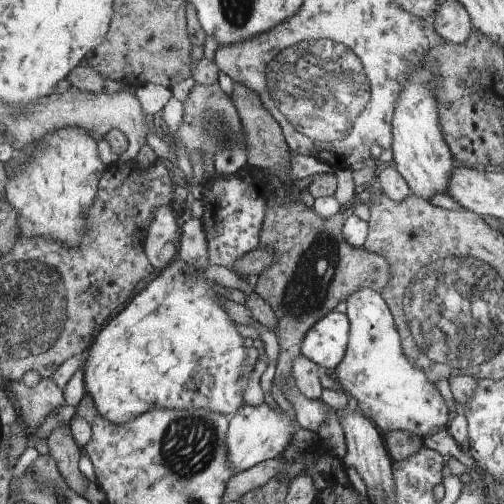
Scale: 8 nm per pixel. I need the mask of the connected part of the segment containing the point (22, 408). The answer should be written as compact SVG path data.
M41 376L34 387L29 388L19 380L7 383L5 388L17 405L19 416L30 434L47 420L53 408L66 404L64 390L55 384L51 376Z

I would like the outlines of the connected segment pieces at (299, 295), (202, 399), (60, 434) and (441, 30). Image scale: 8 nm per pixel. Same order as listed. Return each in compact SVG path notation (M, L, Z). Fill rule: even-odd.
M343 210L329 218L317 216L313 224L317 234L309 234L301 244L295 244L281 262L268 268L257 284L257 292L271 304L278 318L275 333L281 350L272 383L279 387L286 399L286 380L292 376L294 360L302 354L305 335L341 302L347 302L351 294L367 288L381 292L392 278L383 255L368 251L364 246L354 247L345 238L346 220Z
M175 258L171 266L163 269L162 273L156 279L153 279L153 282L150 282L149 286L146 286L145 290L142 290L141 294L138 294L137 298L134 298L129 303L129 306L126 306L125 310L121 311L121 314L117 315L117 318L110 319L109 324L101 330L97 335L97 340L85 354L86 357L83 364L85 390L91 396L97 414L100 413L103 418L110 420L113 424L124 425L128 422L133 422L133 420L144 415L148 410L156 408L185 410L209 409L232 416L241 405L245 404L243 402L245 400L243 398L245 380L244 377L241 377L241 370L243 370L243 364L245 364L245 358L247 358L247 348L245 348L243 338L237 332L236 323L231 320L231 316L223 310L223 306L218 302L219 298L225 298L211 288L211 283L214 281L208 281L203 278L202 273L204 271L187 264L187 262L181 259L176 261L177 259L179 258Z
M69 425L57 426L53 432L49 433L46 443L48 455L56 458L58 467L65 475L70 487L82 495L88 480L83 477L81 470L79 470L79 460L81 460L82 452L73 441Z
M445 1L430 18L434 34L447 43L467 41L475 30L468 12L458 1Z

